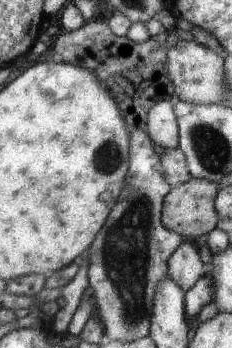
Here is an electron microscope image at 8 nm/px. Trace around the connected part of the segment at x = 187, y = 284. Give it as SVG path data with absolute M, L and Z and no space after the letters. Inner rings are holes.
M182 242L169 258L169 275L174 282L188 292L205 273L206 265L200 261L199 250L192 244Z

